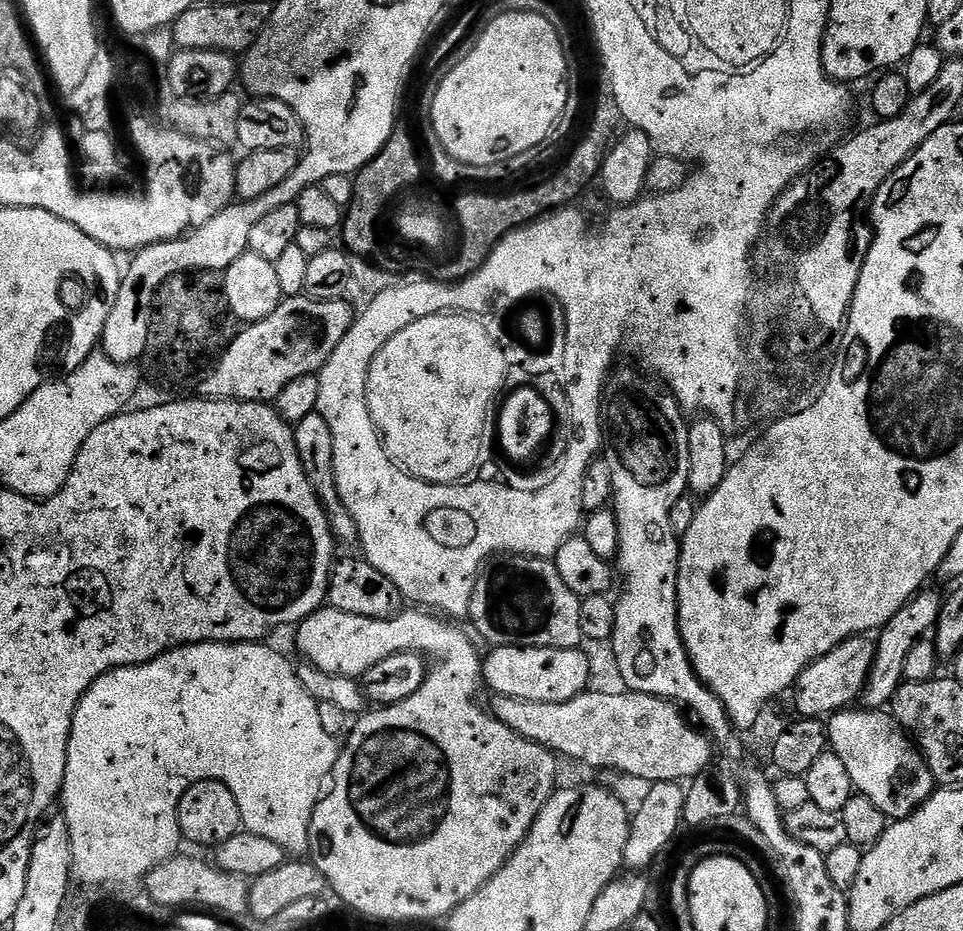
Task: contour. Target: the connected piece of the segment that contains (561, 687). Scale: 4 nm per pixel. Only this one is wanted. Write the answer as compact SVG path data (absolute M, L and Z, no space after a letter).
M496 646L491 649L489 656L483 657L484 684L492 687L491 690L497 696L509 696L526 702L542 702L553 704L554 702L570 702L570 698L578 698L584 692L589 691L588 679L592 676L592 664L588 656L580 648L510 648Z

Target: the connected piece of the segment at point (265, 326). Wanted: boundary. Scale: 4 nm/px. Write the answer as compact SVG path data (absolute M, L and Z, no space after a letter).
M307 294L281 299L274 314L262 318L257 324L247 325L234 338L232 345L224 351L222 359L216 361L199 381L199 395L209 400L245 400L256 404L275 401L276 396L282 394L282 386L286 386L286 382L294 382L294 378L302 378L302 374L319 373L330 354L338 350L338 344L342 338L346 338L357 318L357 313L352 312L348 303L347 299L316 300Z

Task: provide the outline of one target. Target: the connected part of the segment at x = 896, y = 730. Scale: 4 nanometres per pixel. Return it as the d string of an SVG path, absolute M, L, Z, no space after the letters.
M841 710L827 717L826 727L831 751L846 765L852 779L852 787L859 795L870 798L889 821L904 820L929 800L934 791L932 772L928 761L920 755L920 749L907 732L896 723L896 717L884 710Z

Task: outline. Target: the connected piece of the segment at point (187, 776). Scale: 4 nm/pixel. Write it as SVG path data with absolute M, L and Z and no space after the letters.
M245 642L243 644L185 644L182 648L174 648L163 652L156 660L145 664L135 664L129 668L116 668L113 672L102 674L90 686L83 698L78 702L74 722L70 730L70 742L66 754L66 774L64 775L64 791L62 793L62 815L70 830L70 846L72 847L72 871L81 885L104 885L113 882L139 881L148 875L154 866L166 862L181 851L182 837L178 822L178 806L182 794L203 780L222 782L234 794L240 807L240 823L243 831L253 832L255 836L270 838L270 842L278 842L285 853L308 852L310 838L310 822L336 770L342 751L336 745L333 733L318 718L318 704L313 696L302 686L294 664L291 664L280 652L267 648L264 642Z

